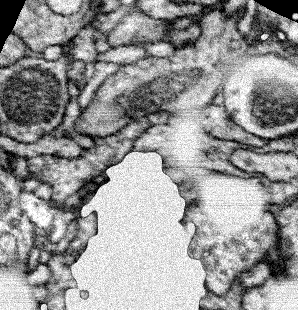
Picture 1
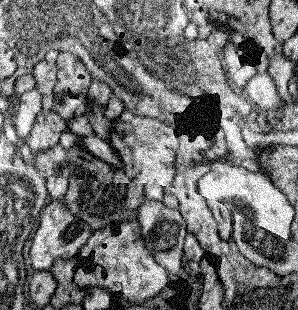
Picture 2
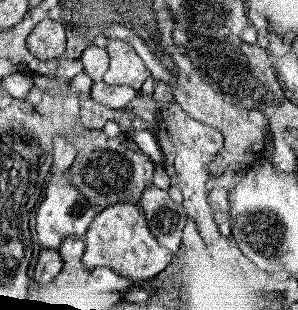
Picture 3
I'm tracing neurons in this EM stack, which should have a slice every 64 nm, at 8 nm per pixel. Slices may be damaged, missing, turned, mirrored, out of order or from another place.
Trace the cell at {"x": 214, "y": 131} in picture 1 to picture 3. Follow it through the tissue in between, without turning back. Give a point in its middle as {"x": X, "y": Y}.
{"x": 218, "y": 200}

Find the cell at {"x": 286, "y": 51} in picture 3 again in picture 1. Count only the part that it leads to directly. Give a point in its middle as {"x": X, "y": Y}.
{"x": 159, "y": 5}

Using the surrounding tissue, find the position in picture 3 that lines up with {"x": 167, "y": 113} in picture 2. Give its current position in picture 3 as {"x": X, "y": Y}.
{"x": 218, "y": 118}

